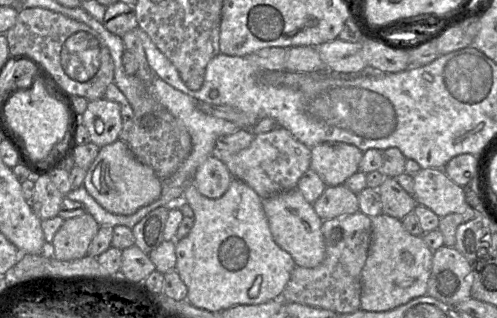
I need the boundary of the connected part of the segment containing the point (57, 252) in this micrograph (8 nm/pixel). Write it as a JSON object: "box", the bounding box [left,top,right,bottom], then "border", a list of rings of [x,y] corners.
{"box":[47,213,100,261],"border":[[[89,213],[64,220],[53,242],[47,243],[47,253],[57,260],[69,261],[88,255],[88,247],[100,225]]]}

